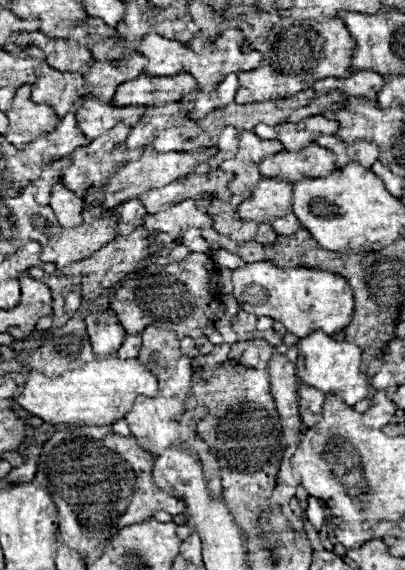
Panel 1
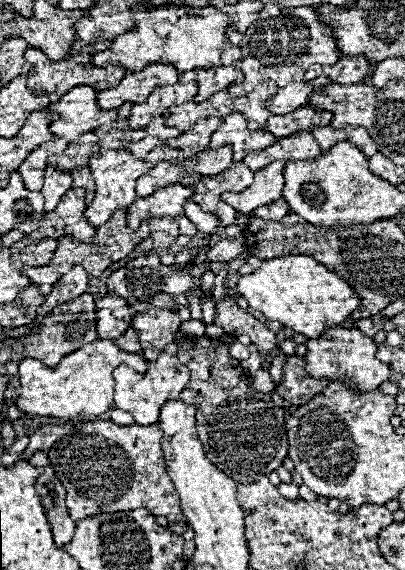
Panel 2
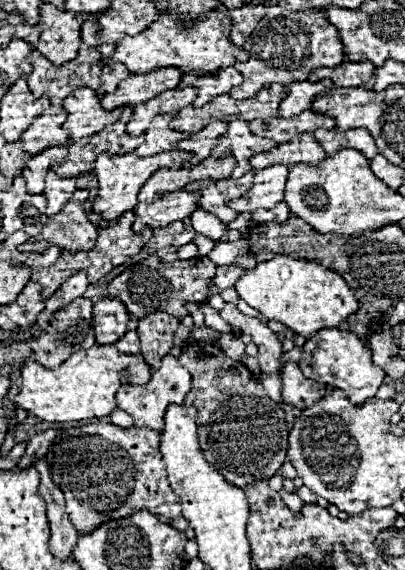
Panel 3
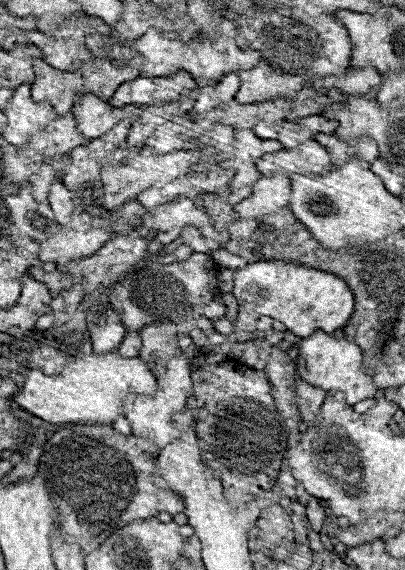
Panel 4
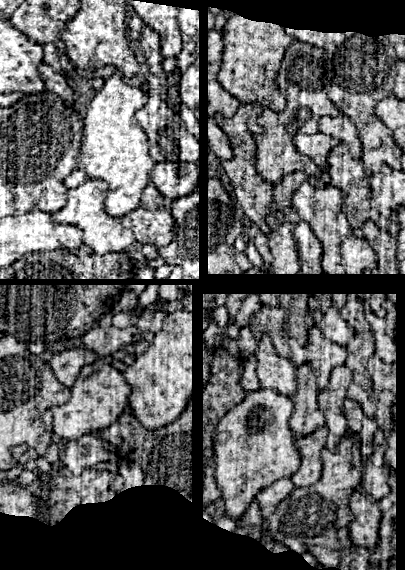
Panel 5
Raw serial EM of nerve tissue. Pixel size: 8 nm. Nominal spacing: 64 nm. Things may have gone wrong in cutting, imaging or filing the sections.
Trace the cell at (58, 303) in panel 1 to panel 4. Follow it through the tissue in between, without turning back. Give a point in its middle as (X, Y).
(120, 254)

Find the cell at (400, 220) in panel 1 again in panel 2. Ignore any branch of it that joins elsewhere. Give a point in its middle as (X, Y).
(337, 189)

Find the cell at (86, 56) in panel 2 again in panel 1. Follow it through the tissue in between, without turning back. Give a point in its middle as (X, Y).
(65, 93)

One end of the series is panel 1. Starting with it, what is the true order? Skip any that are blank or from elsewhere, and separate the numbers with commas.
1, 4, 5, 3, 2

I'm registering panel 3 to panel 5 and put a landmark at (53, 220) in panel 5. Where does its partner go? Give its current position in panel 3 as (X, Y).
(167, 438)

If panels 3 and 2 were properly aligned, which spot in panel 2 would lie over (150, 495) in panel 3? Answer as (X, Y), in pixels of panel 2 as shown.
(150, 495)

